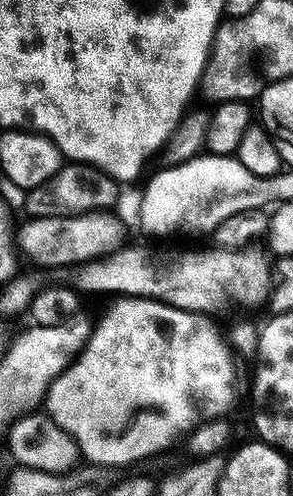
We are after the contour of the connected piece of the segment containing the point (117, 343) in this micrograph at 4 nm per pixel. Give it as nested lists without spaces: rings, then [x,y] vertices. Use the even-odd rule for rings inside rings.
[[[119,297],[115,304],[100,317],[92,326],[91,335],[87,338],[87,344],[83,347],[83,352],[76,357],[69,366],[61,372],[53,381],[53,385],[47,391],[45,400],[46,414],[51,416],[52,421],[61,425],[69,437],[73,437],[79,446],[82,458],[88,464],[100,467],[110,467],[118,469],[129,463],[139,463],[149,455],[157,451],[163,451],[170,443],[182,440],[191,434],[201,422],[199,416],[199,402],[203,402],[203,407],[211,417],[223,417],[228,413],[231,402],[235,399],[235,359],[231,356],[231,347],[223,340],[223,335],[219,332],[219,327],[214,323],[212,316],[198,311],[186,311],[180,307],[174,307],[168,303],[163,303],[159,299],[143,299],[140,297]]]

